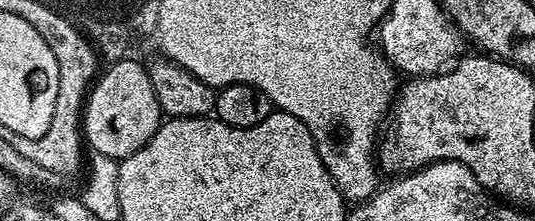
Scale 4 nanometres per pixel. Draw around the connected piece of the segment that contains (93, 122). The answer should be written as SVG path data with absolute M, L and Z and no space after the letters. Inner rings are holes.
M126 56L121 62L111 63L107 69L105 74L103 71L97 77L89 93L82 133L95 153L123 160L138 152L138 148L145 146L150 136L154 136L162 121L162 111L143 61L135 62L132 56Z

